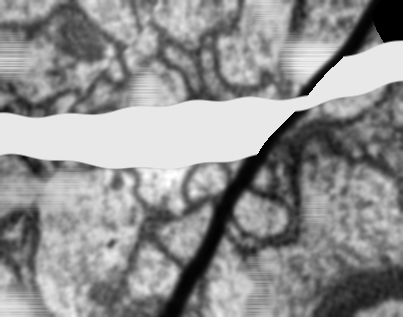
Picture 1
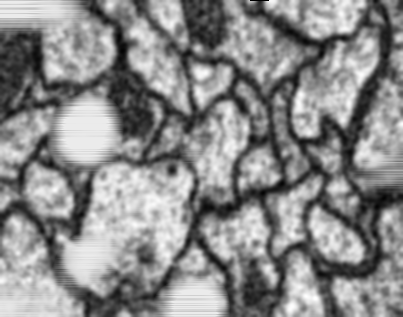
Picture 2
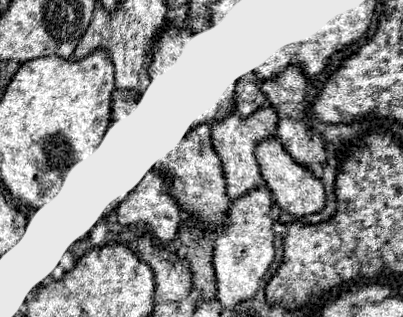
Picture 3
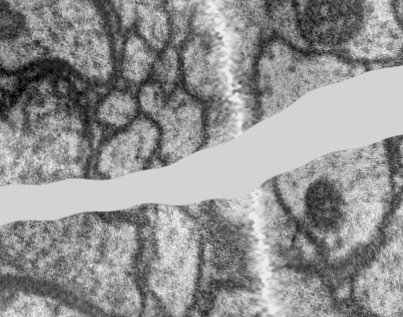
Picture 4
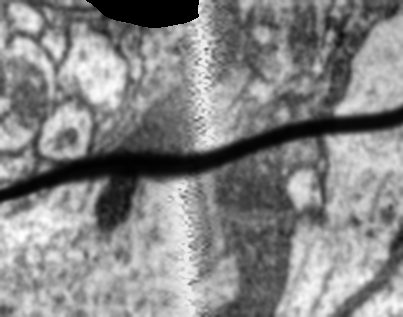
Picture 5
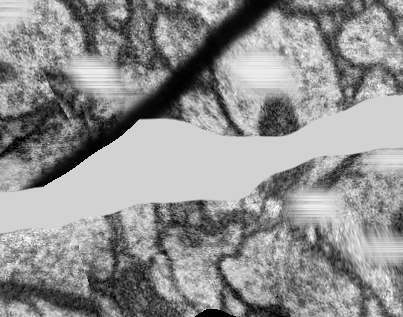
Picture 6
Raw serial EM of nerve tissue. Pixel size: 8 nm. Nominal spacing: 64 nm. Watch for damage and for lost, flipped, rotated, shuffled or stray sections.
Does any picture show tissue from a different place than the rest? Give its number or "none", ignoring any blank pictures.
5

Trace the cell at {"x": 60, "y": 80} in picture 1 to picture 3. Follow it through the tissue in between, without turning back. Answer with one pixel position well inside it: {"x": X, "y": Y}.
{"x": 53, "y": 17}

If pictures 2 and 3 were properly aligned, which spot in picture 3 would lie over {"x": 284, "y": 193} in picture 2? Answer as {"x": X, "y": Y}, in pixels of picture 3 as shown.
{"x": 236, "y": 132}

